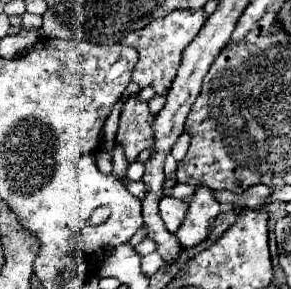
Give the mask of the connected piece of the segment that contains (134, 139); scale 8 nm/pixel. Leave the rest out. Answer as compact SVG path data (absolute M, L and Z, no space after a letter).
M130 97L120 113L120 125L116 139L124 147L124 155L128 161L136 161L138 153L150 149L150 125L154 115L150 115L148 105Z

